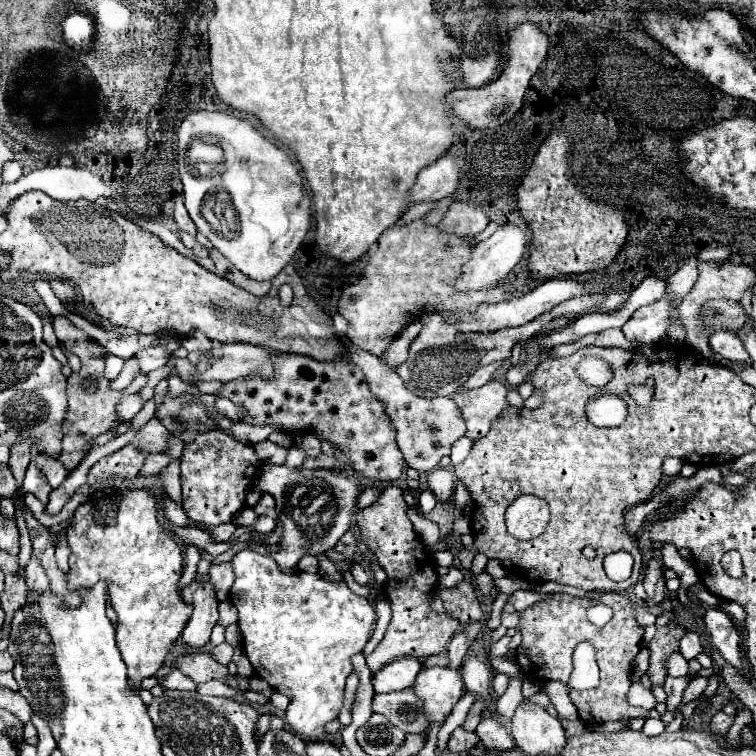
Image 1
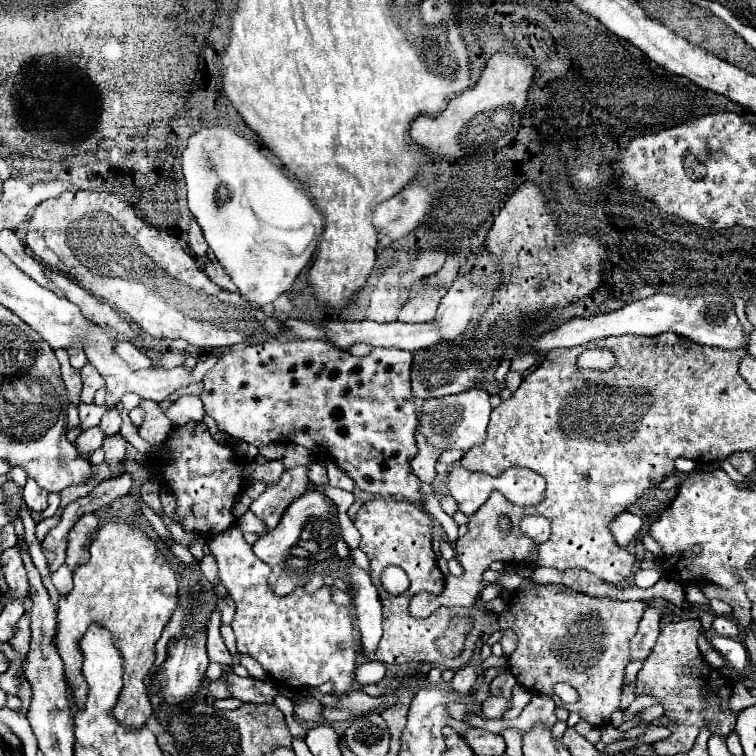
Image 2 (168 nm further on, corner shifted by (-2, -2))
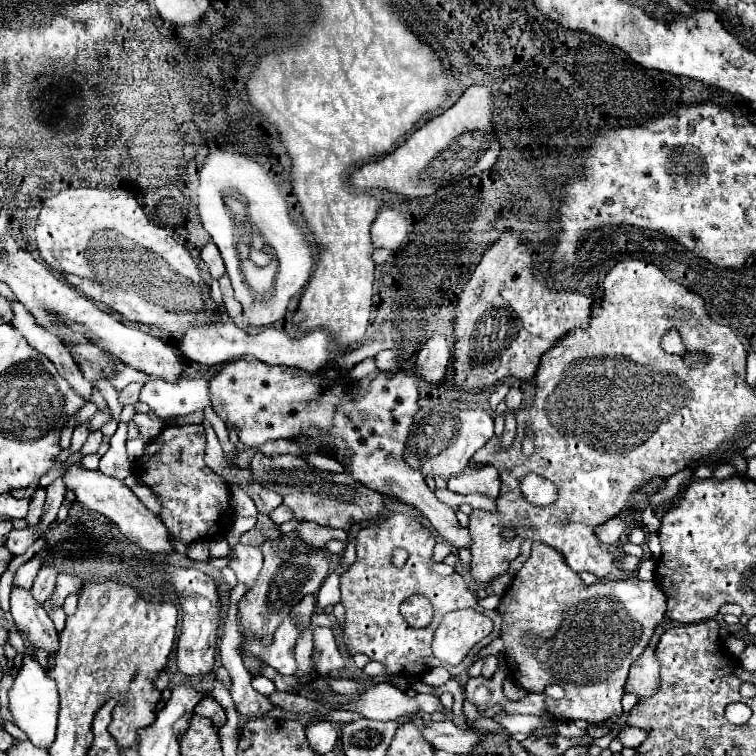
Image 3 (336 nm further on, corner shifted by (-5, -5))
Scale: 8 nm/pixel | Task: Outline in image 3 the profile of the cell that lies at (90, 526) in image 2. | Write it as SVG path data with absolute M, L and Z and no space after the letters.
M59 575L57 577L57 587L53 591L53 599L55 599L55 605L63 605L65 597L69 593L77 593L81 589L81 581L79 577L75 575Z

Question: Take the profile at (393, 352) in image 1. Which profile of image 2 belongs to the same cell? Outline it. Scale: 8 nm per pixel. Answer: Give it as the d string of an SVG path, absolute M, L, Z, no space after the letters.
M268 340L264 344L254 344L254 346L238 346L220 356L216 366L206 372L204 382L204 392L200 394L200 400L204 402L204 410L208 416L212 416L218 424L218 430L226 432L228 436L236 440L244 440L254 444L256 448L262 448L272 442L284 442L284 444L300 444L308 448L310 452L322 450L326 456L338 464L338 468L350 476L356 484L356 488L368 492L368 494L378 494L378 496L394 496L394 498L404 498L408 502L418 502L424 504L424 496L420 490L420 480L418 476L410 470L410 458L418 454L416 442L414 442L414 430L416 430L416 414L414 414L414 396L412 396L412 386L410 386L410 368L412 368L412 354L406 350L396 350L396 348L374 348L368 356L356 358L350 352L340 352L328 342L322 340Z

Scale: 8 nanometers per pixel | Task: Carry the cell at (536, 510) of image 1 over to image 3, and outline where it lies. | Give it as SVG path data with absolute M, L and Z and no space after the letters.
M535 541L529 559L515 575L513 583L501 597L501 605L497 607L503 617L501 639L505 641L505 659L509 671L513 679L519 681L529 693L543 693L545 685L551 683L561 685L567 691L563 699L545 699L549 713L559 721L583 719L591 725L605 723L609 717L623 713L621 697L625 693L623 687L629 665L637 659L641 649L645 649L655 627L661 623L665 615L665 599L665 593L655 581L641 581L637 577L585 585L577 573L565 565L561 553Z

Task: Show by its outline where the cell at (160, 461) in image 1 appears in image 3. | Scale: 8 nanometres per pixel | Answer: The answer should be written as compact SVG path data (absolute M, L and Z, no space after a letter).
M43 565L31 587L31 593L37 603L43 603L53 593L55 581L57 581L57 569L53 565Z

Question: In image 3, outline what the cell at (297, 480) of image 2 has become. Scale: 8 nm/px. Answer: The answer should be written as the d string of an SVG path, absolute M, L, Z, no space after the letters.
M279 505L277 509L273 509L273 511L269 513L269 519L271 519L275 525L281 525L281 523L293 519L293 511L289 511L285 505Z

